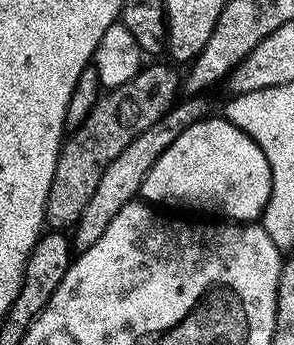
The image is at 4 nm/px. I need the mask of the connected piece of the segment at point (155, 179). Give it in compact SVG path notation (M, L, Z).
M207 115L192 123L168 151L156 159L142 184L141 196L155 207L191 205L206 213L219 213L230 223L254 223L266 210L272 191L272 171L264 151L225 116Z

